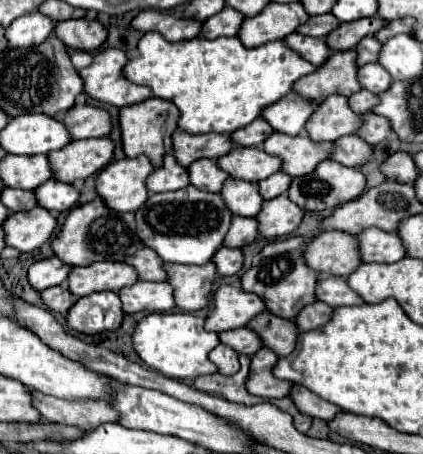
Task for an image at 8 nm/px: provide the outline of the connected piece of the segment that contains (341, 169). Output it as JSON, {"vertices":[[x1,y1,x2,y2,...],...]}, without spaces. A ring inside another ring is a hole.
{"vertices":[[323,160,317,164,315,172,293,178,287,194,303,210,323,210,323,208,337,208,339,204,355,200,357,196,363,194,363,190,365,190,365,176,357,168,349,168,333,160]]}

